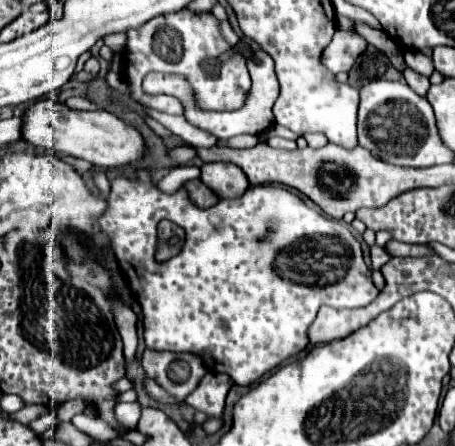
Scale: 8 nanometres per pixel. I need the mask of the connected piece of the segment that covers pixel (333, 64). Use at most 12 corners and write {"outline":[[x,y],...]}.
{"outline":[[337,30],[323,50],[333,72],[349,72],[367,50],[353,30]]}

